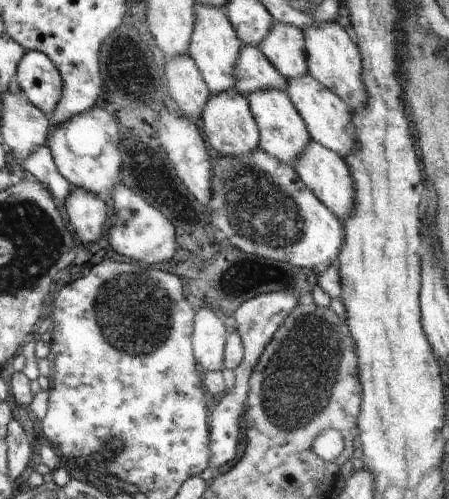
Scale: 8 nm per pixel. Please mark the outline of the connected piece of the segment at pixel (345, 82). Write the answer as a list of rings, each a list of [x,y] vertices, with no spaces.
[[[322,21],[303,28],[302,32],[308,65],[307,72],[338,95],[350,110],[363,108],[367,99],[367,91],[361,81],[360,53],[344,27],[336,21]]]

